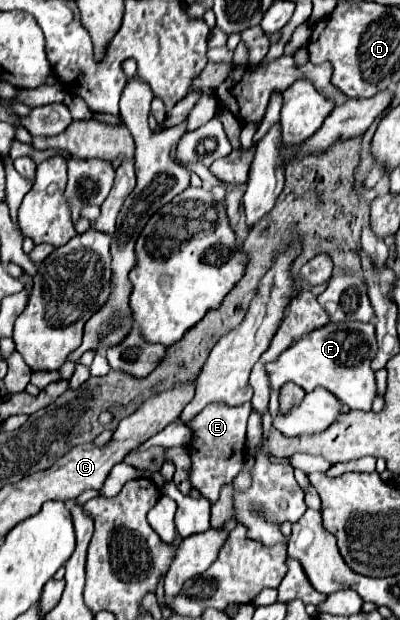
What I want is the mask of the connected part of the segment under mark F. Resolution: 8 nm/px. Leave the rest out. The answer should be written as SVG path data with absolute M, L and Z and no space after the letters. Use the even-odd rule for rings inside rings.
M329 322L323 328L311 330L293 346L289 346L277 360L265 364L269 376L269 412L271 416L279 413L279 390L283 384L293 382L305 392L321 386L331 392L341 404L347 404L351 410L371 410L371 402L377 396L375 372L371 370L371 360L377 354L375 326L363 322ZM369 360L369 364L367 364Z

